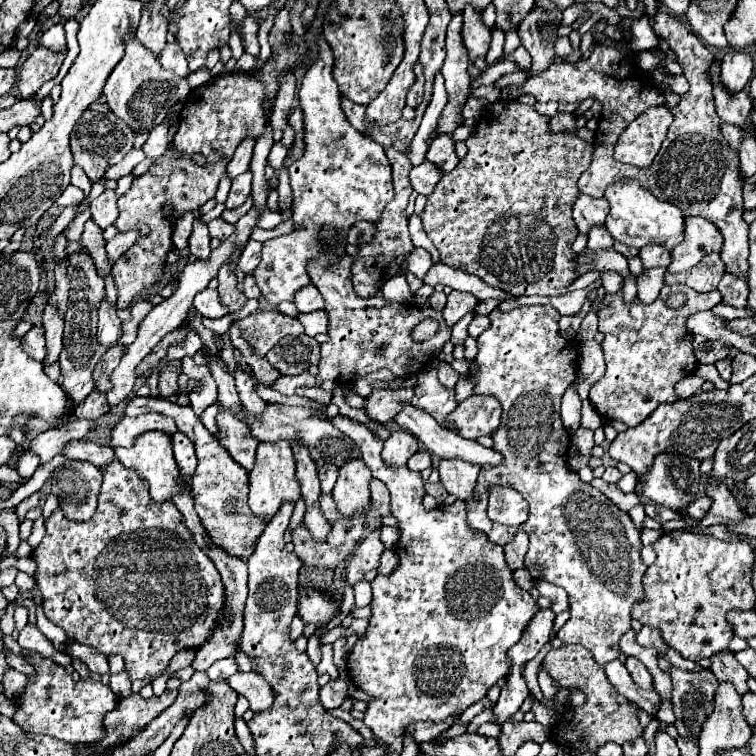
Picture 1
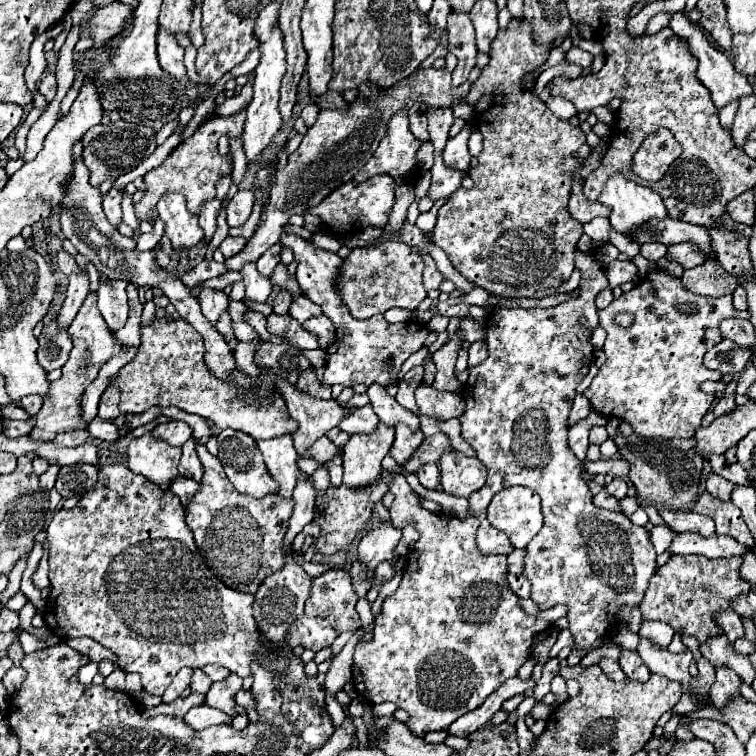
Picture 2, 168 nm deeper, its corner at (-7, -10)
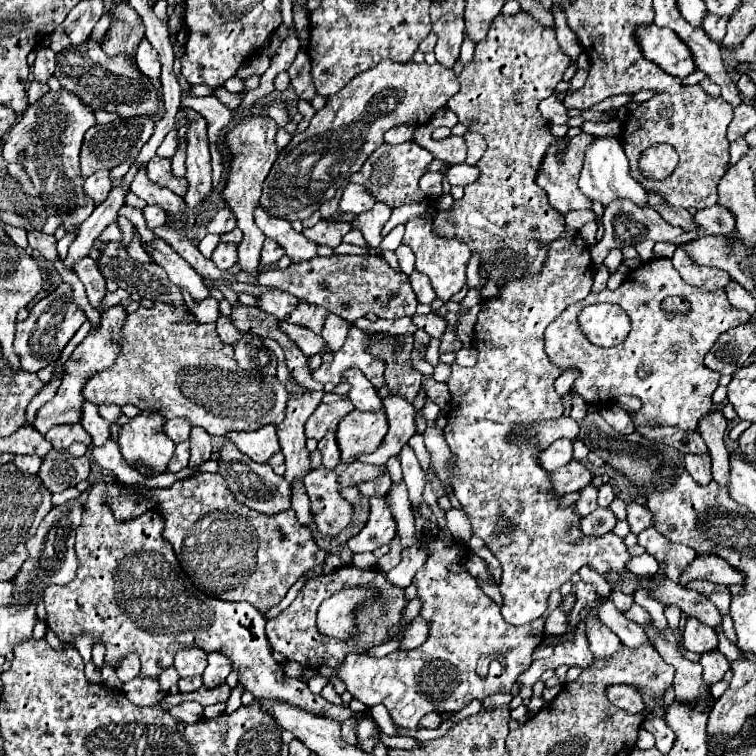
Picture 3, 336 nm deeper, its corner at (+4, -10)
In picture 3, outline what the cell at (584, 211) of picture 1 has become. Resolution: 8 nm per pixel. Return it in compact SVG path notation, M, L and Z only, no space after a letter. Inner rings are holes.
M579 134L579 136L569 140L569 146L567 146L565 152L549 150L549 154L545 158L545 164L541 166L541 170L537 174L537 184L547 192L549 204L561 214L567 214L571 210L589 210L591 208L591 202L581 194L581 190L577 186L577 180L579 180L579 172L581 172L583 160L585 160L585 150L593 144L593 140L595 138L589 136L589 134Z

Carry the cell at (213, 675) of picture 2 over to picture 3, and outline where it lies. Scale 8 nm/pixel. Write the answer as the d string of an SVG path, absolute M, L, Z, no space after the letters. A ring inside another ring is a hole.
M179 650L175 664L181 678L191 678L191 676L201 676L205 666L207 666L207 654L203 650Z

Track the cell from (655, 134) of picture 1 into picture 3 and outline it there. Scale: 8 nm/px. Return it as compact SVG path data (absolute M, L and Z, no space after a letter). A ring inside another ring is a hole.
M655 144L641 154L639 170L643 172L645 178L663 180L665 176L669 176L675 170L677 162L679 162L679 158L677 158L677 152L673 146Z

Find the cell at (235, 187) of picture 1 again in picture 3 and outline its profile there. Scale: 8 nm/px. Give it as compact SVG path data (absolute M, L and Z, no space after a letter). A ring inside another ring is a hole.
M225 206L213 216L213 220L207 226L207 232L211 232L211 234L225 234L225 232L231 232L235 228L235 224L237 224L237 220L235 220L233 210L229 206Z

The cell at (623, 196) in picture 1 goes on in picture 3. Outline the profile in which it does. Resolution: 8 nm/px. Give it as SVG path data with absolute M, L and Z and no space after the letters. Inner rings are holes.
M595 138L593 146L589 146L585 154L579 188L589 200L601 202L603 208L609 206L613 200L631 200L635 206L647 206L647 200L649 200L643 186L629 176L629 162L617 138Z

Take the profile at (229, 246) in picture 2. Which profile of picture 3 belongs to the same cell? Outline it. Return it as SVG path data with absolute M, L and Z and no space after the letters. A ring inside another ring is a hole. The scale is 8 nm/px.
M219 242L219 246L211 256L211 260L217 264L219 270L229 270L235 264L235 258L237 258L237 246L229 242Z

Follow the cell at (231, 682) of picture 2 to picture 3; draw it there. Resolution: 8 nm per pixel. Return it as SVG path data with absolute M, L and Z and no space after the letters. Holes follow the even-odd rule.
M209 654L209 664L203 672L203 684L207 688L215 688L215 686L221 686L227 678L227 674L233 670L231 668L231 662L227 658L223 658L223 654Z

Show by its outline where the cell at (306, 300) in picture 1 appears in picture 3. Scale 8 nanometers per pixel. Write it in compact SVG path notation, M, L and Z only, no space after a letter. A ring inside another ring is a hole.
M271 290L259 298L257 306L261 310L267 310L269 314L273 314L279 320L285 320L297 308L297 304L299 304L299 300L293 298L291 294L281 292L281 290Z

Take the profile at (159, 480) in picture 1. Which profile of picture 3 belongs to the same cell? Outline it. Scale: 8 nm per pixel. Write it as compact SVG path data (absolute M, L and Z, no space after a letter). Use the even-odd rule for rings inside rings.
M143 410L119 432L121 456L127 464L141 464L153 474L167 470L167 464L175 452L175 444L165 438L165 418L155 410Z

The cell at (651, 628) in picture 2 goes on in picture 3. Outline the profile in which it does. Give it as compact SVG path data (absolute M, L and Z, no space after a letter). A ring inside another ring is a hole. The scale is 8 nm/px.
M633 604L633 606L625 612L625 618L629 618L629 620L637 622L637 624L639 624L639 626L643 626L643 628L647 628L647 626L651 624L651 616L649 616L649 612L647 612L645 608L637 606L637 604Z

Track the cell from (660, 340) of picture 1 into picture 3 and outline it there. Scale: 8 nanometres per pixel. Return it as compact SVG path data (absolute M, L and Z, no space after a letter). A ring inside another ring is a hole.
M653 258L629 272L617 290L605 288L599 294L589 294L585 300L571 304L545 332L545 350L561 368L577 368L581 376L573 384L573 392L579 394L585 404L597 410L613 404L617 396L629 394L641 400L641 410L633 414L633 424L639 426L675 426L681 430L695 430L697 422L709 414L713 400L711 394L717 388L719 374L705 368L703 358L715 344L719 334L739 324L749 322L749 314L733 310L727 302L725 290L705 292L693 288L681 280L669 258ZM665 296L681 296L691 302L687 316L671 316L661 310ZM597 302L609 302L621 306L631 318L631 332L627 340L613 348L595 346L581 332L577 316L579 312Z

